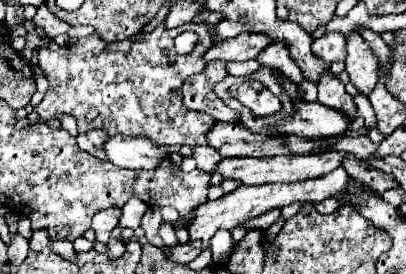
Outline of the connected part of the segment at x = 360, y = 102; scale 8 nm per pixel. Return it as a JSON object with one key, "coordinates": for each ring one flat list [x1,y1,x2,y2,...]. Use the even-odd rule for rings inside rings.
{"coordinates":[[358,94,354,97,354,102,356,104,356,113,364,119,365,127,368,128,367,136,372,142,379,145,384,140,384,136,378,132,377,118,368,97]]}

